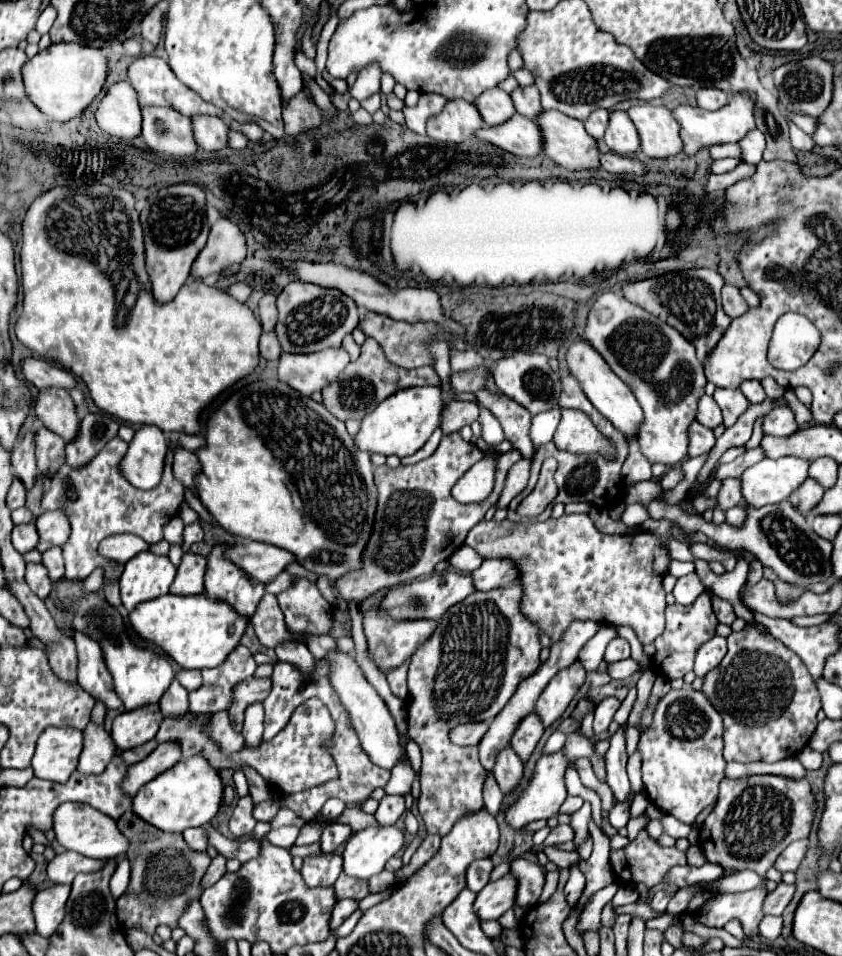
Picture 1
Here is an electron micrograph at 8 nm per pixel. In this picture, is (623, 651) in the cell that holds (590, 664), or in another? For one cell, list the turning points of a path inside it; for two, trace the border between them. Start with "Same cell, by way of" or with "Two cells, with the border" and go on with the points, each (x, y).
Two cells, with the border (604, 662), (604, 654), (607, 649), (607, 645), (610, 643), (610, 641), (617, 638), (618, 636)

